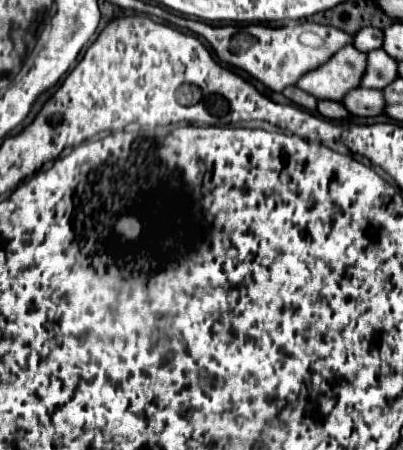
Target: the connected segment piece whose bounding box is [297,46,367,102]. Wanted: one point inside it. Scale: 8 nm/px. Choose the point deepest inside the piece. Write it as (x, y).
(333, 81)

